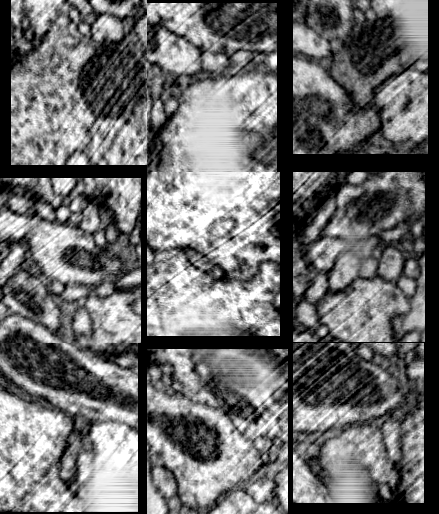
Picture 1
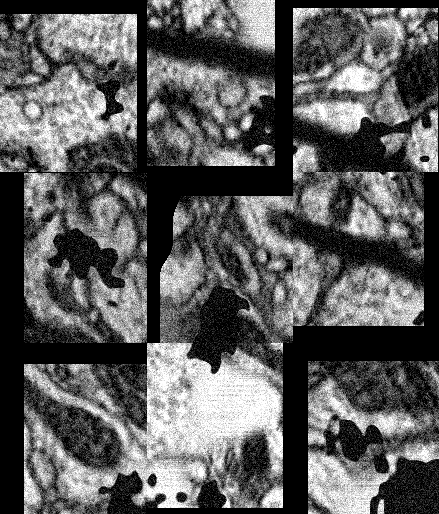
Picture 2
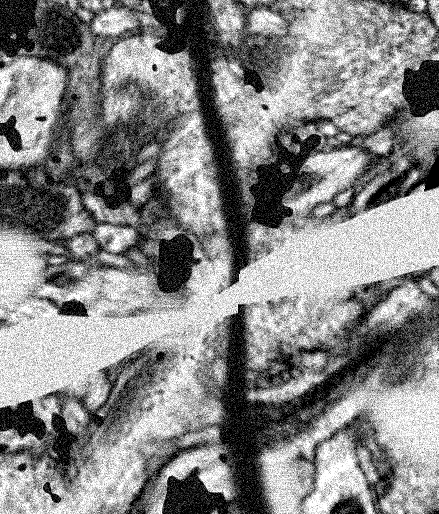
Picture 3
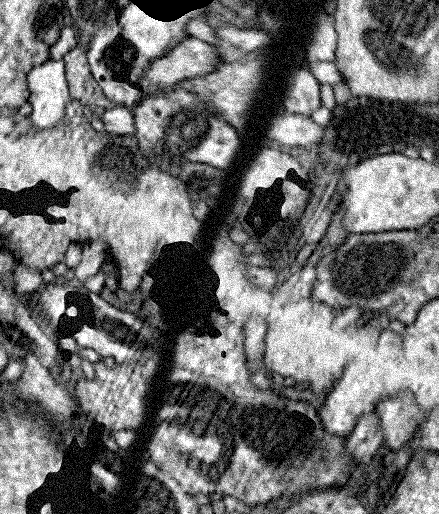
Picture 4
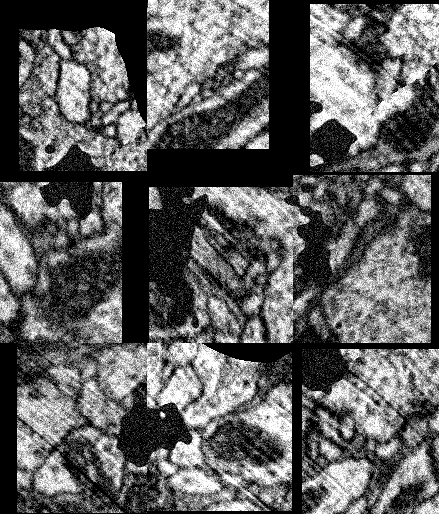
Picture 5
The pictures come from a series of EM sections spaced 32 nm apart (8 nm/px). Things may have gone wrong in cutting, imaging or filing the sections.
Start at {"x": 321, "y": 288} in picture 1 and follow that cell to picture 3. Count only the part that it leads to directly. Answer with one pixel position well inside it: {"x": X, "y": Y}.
{"x": 114, "y": 260}

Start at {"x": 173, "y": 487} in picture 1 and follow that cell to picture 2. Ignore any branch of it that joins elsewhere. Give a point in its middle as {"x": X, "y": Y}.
{"x": 42, "y": 470}

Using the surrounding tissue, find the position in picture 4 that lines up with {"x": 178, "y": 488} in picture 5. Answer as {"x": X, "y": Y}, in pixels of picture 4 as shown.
{"x": 316, "y": 139}

